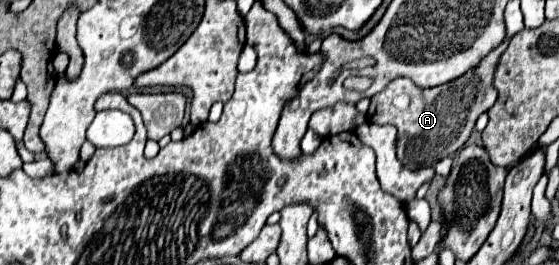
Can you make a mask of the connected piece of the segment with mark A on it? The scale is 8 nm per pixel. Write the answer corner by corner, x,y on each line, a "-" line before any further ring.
507,37
479,67
467,71
467,75
461,75
459,79
433,87
433,89
421,89
411,79
395,79
391,81
381,93
371,97
369,105
369,121
377,125
395,125
397,127
397,147
411,147
413,157
417,157
417,151
427,151
427,155
421,155
421,159
427,159
427,167
433,167
443,157
449,157
457,153
469,139
475,121
481,113
485,113
497,99
497,91
493,87
493,75
495,67
507,49
511,37

